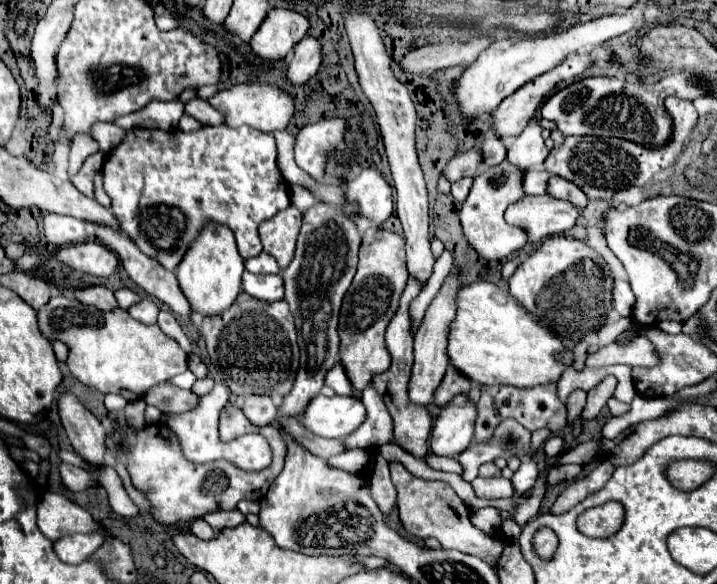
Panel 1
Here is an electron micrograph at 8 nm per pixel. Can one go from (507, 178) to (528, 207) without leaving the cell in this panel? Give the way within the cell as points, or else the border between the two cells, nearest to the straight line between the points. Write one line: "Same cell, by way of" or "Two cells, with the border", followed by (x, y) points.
Two cells, with the border (526, 195), (518, 202), (511, 204), (507, 208), (504, 217), (509, 224), (525, 230), (528, 236), (528, 243)

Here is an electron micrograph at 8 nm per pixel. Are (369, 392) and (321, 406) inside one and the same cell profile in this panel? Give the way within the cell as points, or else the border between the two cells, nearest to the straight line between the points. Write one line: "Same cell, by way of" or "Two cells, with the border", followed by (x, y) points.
Two cells, with the border (344, 439), (349, 434), (355, 432), (355, 430), (358, 430), (366, 420), (366, 408), (359, 396)

